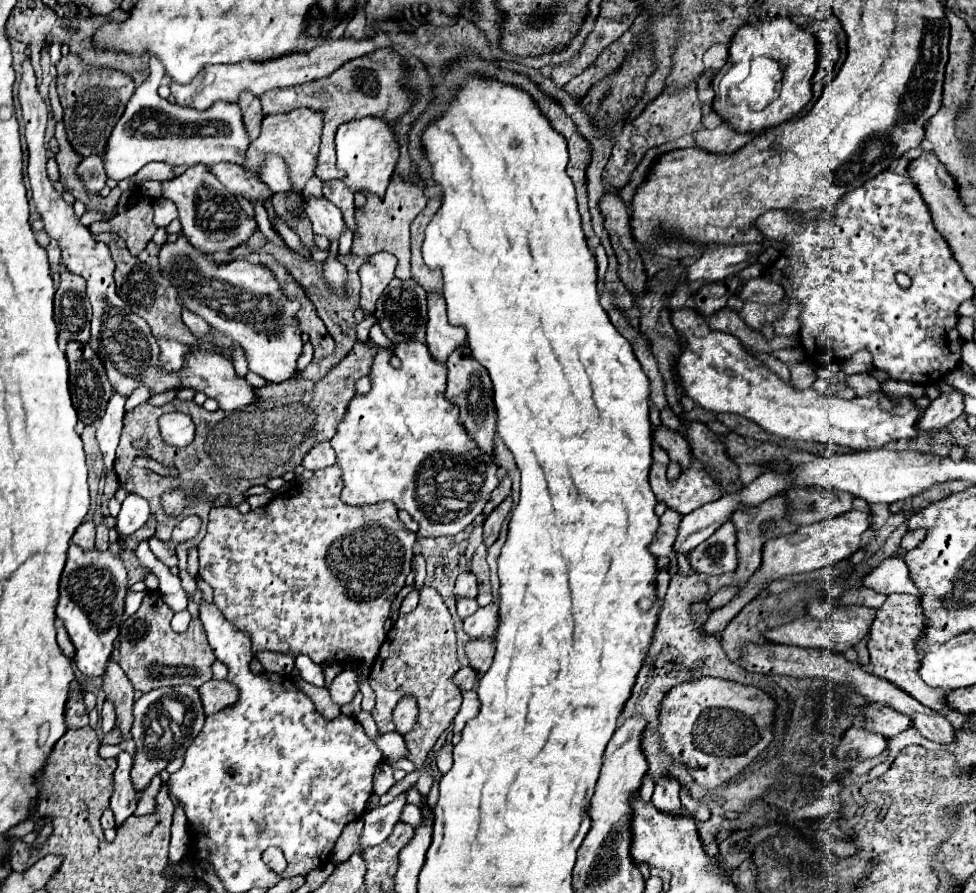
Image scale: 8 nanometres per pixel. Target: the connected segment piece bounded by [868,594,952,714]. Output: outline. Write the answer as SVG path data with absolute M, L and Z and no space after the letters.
M890 594L886 602L878 608L876 620L872 622L870 628L870 638L868 638L868 652L870 652L870 664L872 664L872 674L882 676L884 680L896 684L900 690L908 692L912 698L916 698L920 704L942 712L950 714L952 710L946 704L946 692L942 688L928 688L922 680L920 674L916 672L916 660L920 660L922 652L916 650L916 642L924 628L928 626L928 620L920 608L920 598L910 596L910 594Z

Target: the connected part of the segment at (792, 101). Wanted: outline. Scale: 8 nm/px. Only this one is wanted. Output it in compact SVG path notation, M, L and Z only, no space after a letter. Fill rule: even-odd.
M776 16L776 18L766 18L764 22L756 22L756 24L746 24L744 28L740 28L736 32L736 36L732 38L730 42L730 48L728 48L730 56L728 56L728 62L726 66L720 70L720 74L714 78L714 88L718 86L722 74L726 74L726 70L736 64L736 62L742 62L742 60L752 60L756 56L768 56L772 60L778 60L780 66L782 66L782 92L780 92L780 98L774 100L772 104L768 104L764 110L760 112L750 112L748 118L734 118L732 120L726 120L732 128L736 128L738 132L756 132L756 134L762 134L766 128L772 128L772 126L778 126L782 124L784 120L790 120L794 118L812 98L812 76L816 72L816 60L818 60L818 54L820 54L820 48L816 44L816 38L806 32L804 28L792 24L790 18L784 18L784 16Z

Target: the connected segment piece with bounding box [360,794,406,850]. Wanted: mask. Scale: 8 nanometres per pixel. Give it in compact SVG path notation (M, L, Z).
M400 794L388 806L374 808L364 814L364 830L360 834L360 850L382 844L388 838L388 834L392 832L394 824L400 818L404 804L406 804L406 798Z

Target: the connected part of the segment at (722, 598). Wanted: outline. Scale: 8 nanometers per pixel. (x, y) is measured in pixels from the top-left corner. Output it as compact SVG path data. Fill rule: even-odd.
M730 586L730 588L722 588L720 592L716 592L710 600L708 600L708 610L714 610L714 608L720 608L720 606L724 606L730 598L734 598L736 594L738 594L738 590L740 588L736 588L736 586Z

